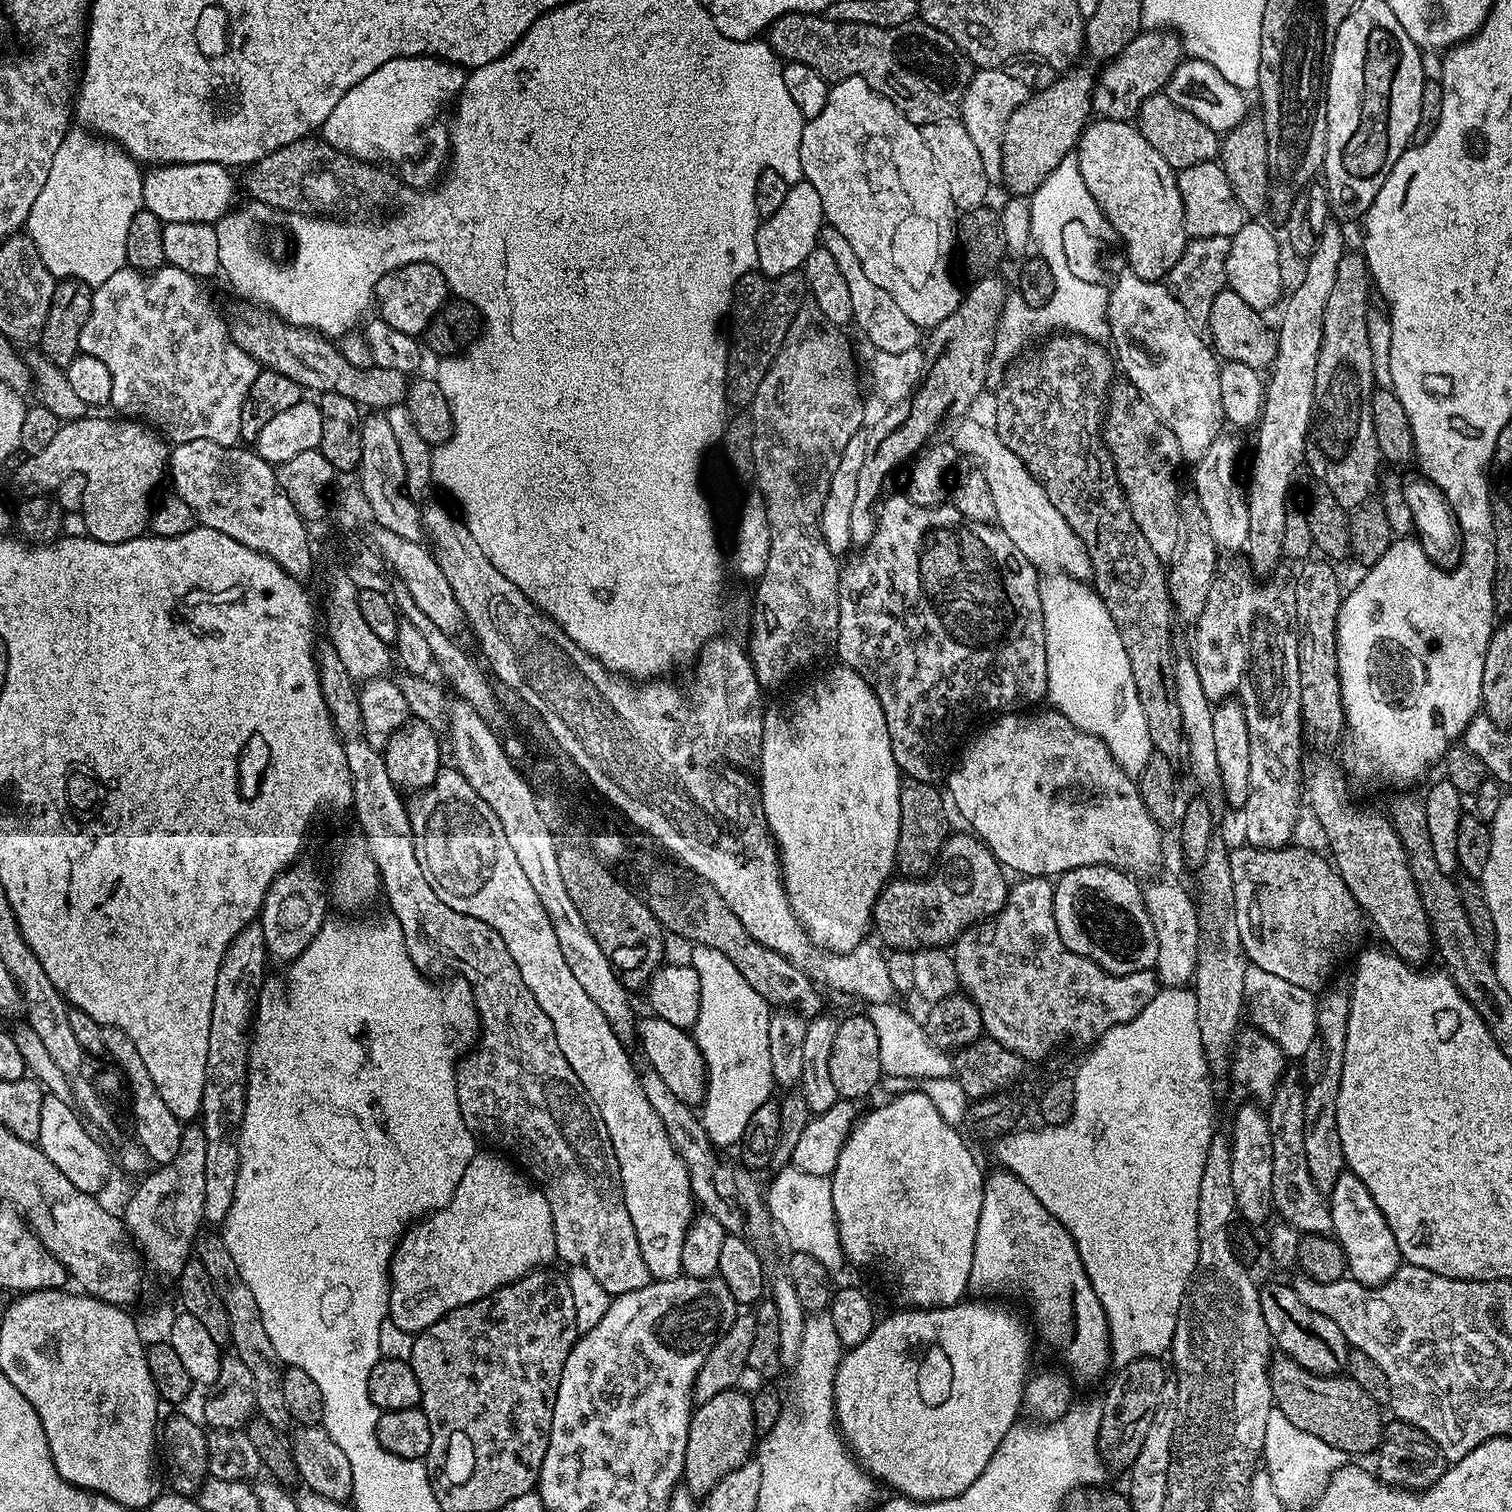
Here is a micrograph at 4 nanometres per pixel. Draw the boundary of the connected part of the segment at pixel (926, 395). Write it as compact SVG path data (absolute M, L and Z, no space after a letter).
M1000 274L979 277L979 279L977 279L973 284L976 285L974 285L973 288L969 290L969 292L967 289L966 295L963 297L962 303L960 305L960 309L958 309L957 312L950 318L946 318L943 322L941 322L940 325L937 326L937 328L931 329L930 336L932 336L932 341L929 342L928 348L926 347L927 355L931 357L931 360L927 365L924 378L920 382L920 387L916 389L910 403L907 405L906 411L908 411L908 413L905 414L904 421L902 421L901 424L893 430L893 432L886 433L885 436L877 442L877 444L875 441L874 447L871 449L868 461L866 461L866 463L864 463L864 465L862 466L862 474L858 474L858 495L854 498L854 511L850 513L850 538L852 539L853 545L863 546L865 544L868 544L872 540L872 535L874 534L874 530L876 529L876 516L874 515L874 513L877 511L878 501L881 499L880 487L883 486L884 479L886 479L887 476L895 470L895 468L902 467L904 463L905 467L905 465L907 465L909 461L913 459L913 457L923 452L929 441L931 441L933 437L935 437L932 435L935 434L936 427L938 427L939 424L943 422L944 415L946 415L947 412L951 410L951 408L953 408L953 410L956 412L966 411L967 408L975 402L976 395L978 395L979 392L983 390L984 383L986 383L988 380L988 368L990 369L990 365L992 364L992 351L994 350L994 342L996 341L996 327L998 326L998 322L1000 321L1000 315L1002 314L1002 310L1004 309L1006 298L1008 297L1008 295L1010 295L1010 288L1007 288L1007 286L1004 285L1004 280L1002 277L1000 277Z

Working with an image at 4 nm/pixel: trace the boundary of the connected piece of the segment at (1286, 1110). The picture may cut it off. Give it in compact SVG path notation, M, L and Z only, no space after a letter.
M1288 1070L1281 1076L1280 1085L1266 1104L1270 1142L1274 1146L1272 1207L1279 1219L1293 1224L1301 1234L1317 1232L1320 1236L1328 1236L1332 1232L1332 1210L1325 1193L1319 1192L1314 1178L1310 1178L1310 1165L1306 1162L1305 1091L1301 1077L1295 1071L1292 1073L1292 1070Z

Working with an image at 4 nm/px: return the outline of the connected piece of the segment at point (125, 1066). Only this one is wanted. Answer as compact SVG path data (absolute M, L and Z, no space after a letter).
M101 1027L102 1042L105 1053L124 1071L128 1079L128 1088L132 1091L132 1116L136 1119L136 1140L139 1149L145 1153L153 1165L159 1166L174 1162L178 1154L178 1146L182 1146L184 1128L174 1114L170 1114L170 1106L162 1102L162 1094L158 1094L158 1086L154 1086L154 1078L150 1078L150 1070L146 1070L146 1062L142 1062L142 1054L138 1054L138 1046L130 1042L130 1034L117 1028Z

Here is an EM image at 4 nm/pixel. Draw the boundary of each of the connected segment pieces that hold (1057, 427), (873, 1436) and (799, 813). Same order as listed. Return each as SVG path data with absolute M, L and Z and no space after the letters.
M1077 332L1049 335L1043 344L1044 349L1037 356L1029 360L1017 359L1007 369L1008 377L996 396L994 427L998 438L1002 438L1002 442L1006 442L1006 446L1010 446L1010 450L1022 458L1026 470L1030 470L1042 490L1046 490L1046 498L1054 502L1058 514L1066 518L1074 534L1078 534L1084 543L1092 563L1090 580L1096 583L1094 592L1106 606L1122 638L1126 658L1130 658L1130 672L1134 674L1134 686L1138 686L1140 712L1146 714L1146 727L1150 730L1152 747L1159 755L1176 762L1179 756L1181 759L1185 755L1186 741L1182 710L1178 710L1178 694L1174 686L1174 609L1168 593L1166 564L1158 558L1158 554L1154 554L1154 550L1150 550L1150 542L1146 542L1142 530L1138 530L1138 522L1134 522L1130 514L1128 500L1120 488L1116 467L1102 435L1108 390L1114 380L1114 360L1103 343L1087 340Z
M968 1298L961 1303L951 1304L948 1308L905 1307L900 1310L904 1312L896 1312L885 1320L883 1317L870 1334L870 1338L866 1338L866 1342L847 1349L841 1358L834 1378L834 1415L838 1431L844 1437L844 1442L852 1455L859 1460L860 1467L881 1485L889 1484L894 1490L893 1493L922 1502L945 1500L962 1494L962 1490L966 1490L966 1486L971 1486L974 1478L978 1478L978 1474L986 1470L986 1462L994 1458L994 1450L998 1450L1002 1438L1006 1438L1006 1434L1017 1423L1021 1415L1024 1386L1030 1377L1028 1359L1032 1356L1034 1336L1027 1323L1024 1325L1014 1313L1007 1312L996 1304L999 1303Z
M835 666L829 672L824 672L813 684L808 684L797 696L789 698L785 704L765 707L762 722L762 742L760 743L760 758L758 761L758 787L760 790L760 805L764 811L764 821L776 842L776 850L780 857L780 874L784 885L784 896L788 905L799 922L800 927L812 943L828 952L849 952L865 943L864 936L873 927L872 911L885 884L896 868L896 843L898 842L898 826L900 825L900 786L902 773L894 762L894 754L890 750L890 734L886 730L886 716L882 714L882 706L870 690L870 686L852 668Z

